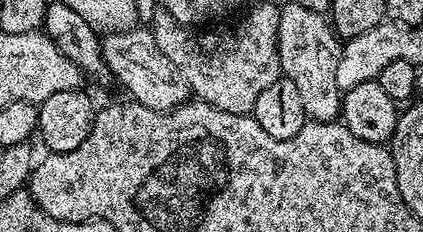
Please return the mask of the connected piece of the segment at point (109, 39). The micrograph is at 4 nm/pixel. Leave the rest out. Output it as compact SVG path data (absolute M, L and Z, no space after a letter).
M132 29L128 31L112 31L102 36L103 59L107 62L107 70L116 79L123 83L130 98L134 102L147 106L154 111L171 111L188 102L189 88L183 79L183 74L157 49L155 36L150 30Z

